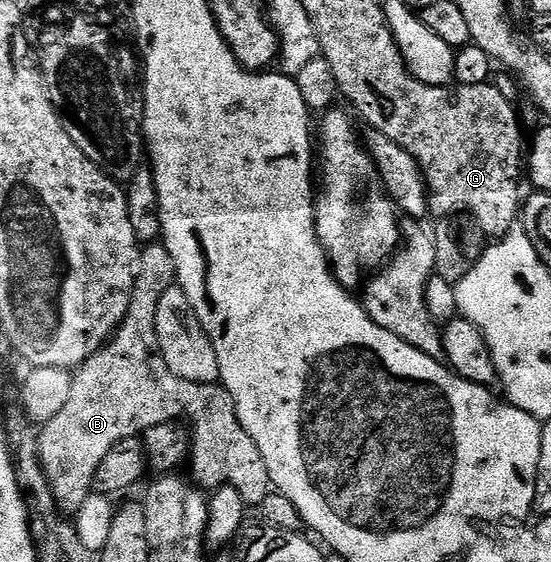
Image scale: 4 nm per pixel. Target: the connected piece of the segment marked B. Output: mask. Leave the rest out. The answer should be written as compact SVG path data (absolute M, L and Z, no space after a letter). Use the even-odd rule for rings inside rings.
M162 241L146 244L139 252L139 268L125 317L101 350L90 355L74 372L73 390L69 393L69 401L65 401L61 408L61 413L57 413L57 417L53 417L48 423L42 424L40 431L43 432L37 435L39 459L43 463L43 472L47 474L59 510L68 517L74 516L81 509L81 505L88 502L95 485L97 465L105 461L105 453L109 453L113 445L142 436L143 432L153 425L176 421L182 421L190 430L190 478L200 488L229 486L237 489L244 504L251 509L258 508L265 501L265 497L272 494L269 469L265 469L265 457L261 457L261 449L257 449L253 437L249 437L249 433L241 425L230 393L219 383L194 383L177 377L177 373L167 368L163 356L159 353L155 332L157 305L165 294L165 289L176 286L176 283L173 257L167 244Z

